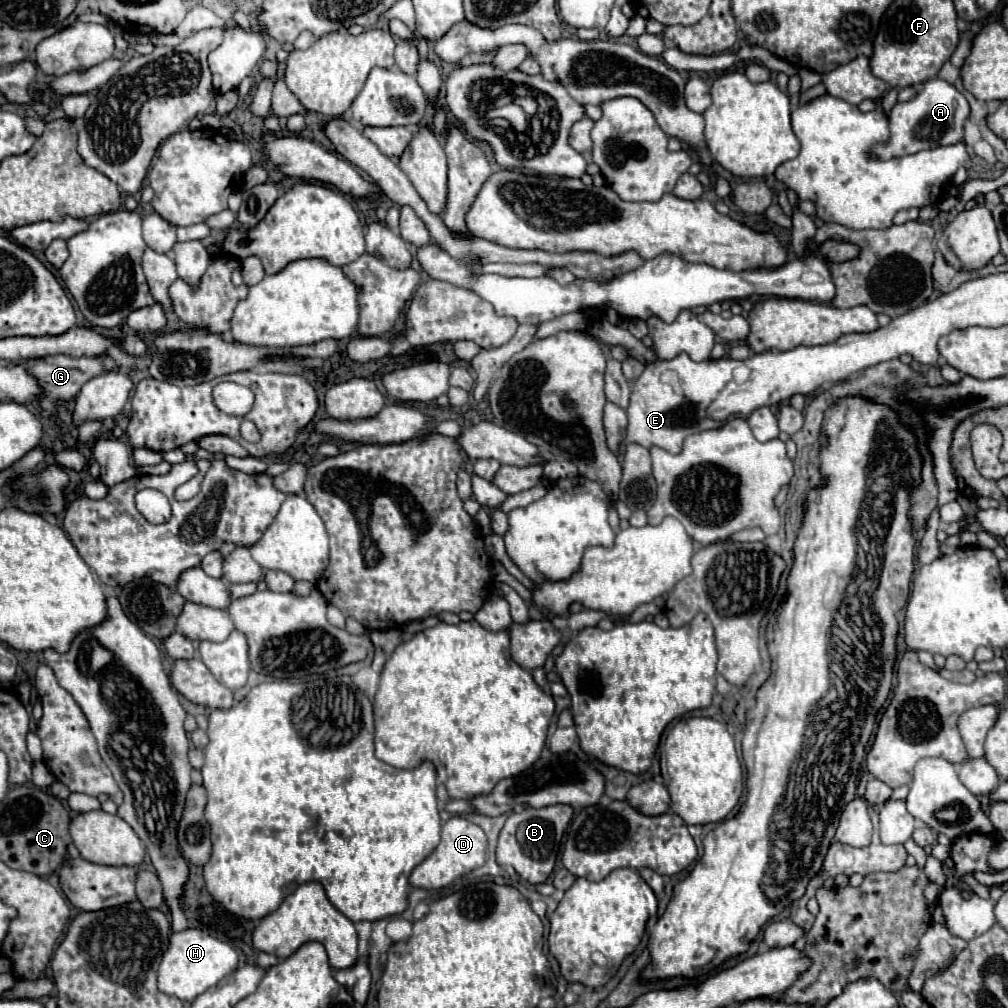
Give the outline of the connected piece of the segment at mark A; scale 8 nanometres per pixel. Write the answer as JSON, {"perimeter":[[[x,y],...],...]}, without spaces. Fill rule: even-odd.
{"perimeter":[[[932,78],[924,84],[916,98],[908,102],[898,102],[890,112],[890,140],[880,146],[878,160],[890,160],[896,156],[906,156],[920,152],[924,148],[950,146],[962,140],[962,128],[970,114],[968,100],[946,80]]]}

